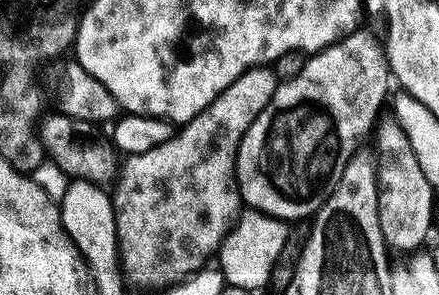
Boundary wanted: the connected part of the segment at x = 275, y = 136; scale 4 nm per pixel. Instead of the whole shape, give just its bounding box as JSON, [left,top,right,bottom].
[233,30,391,222]

